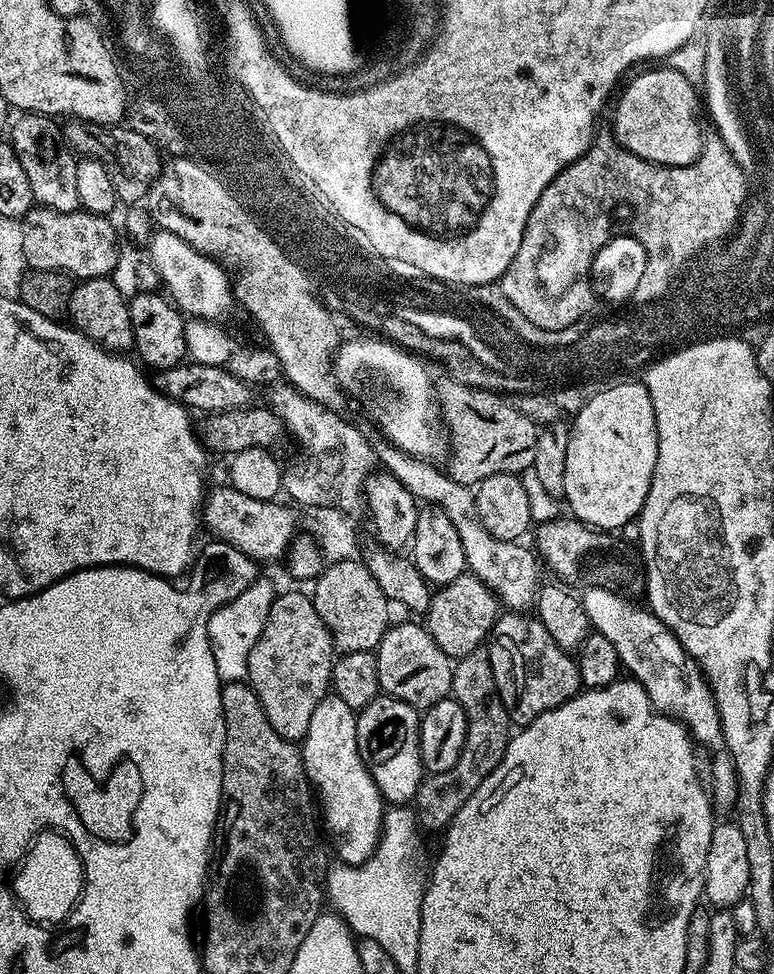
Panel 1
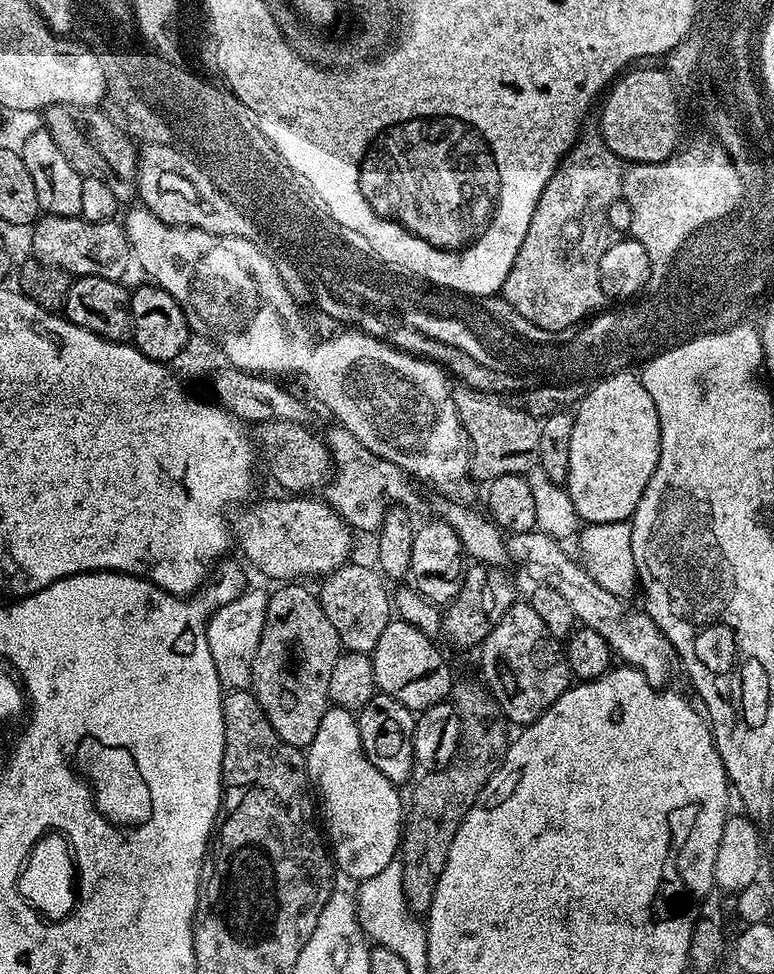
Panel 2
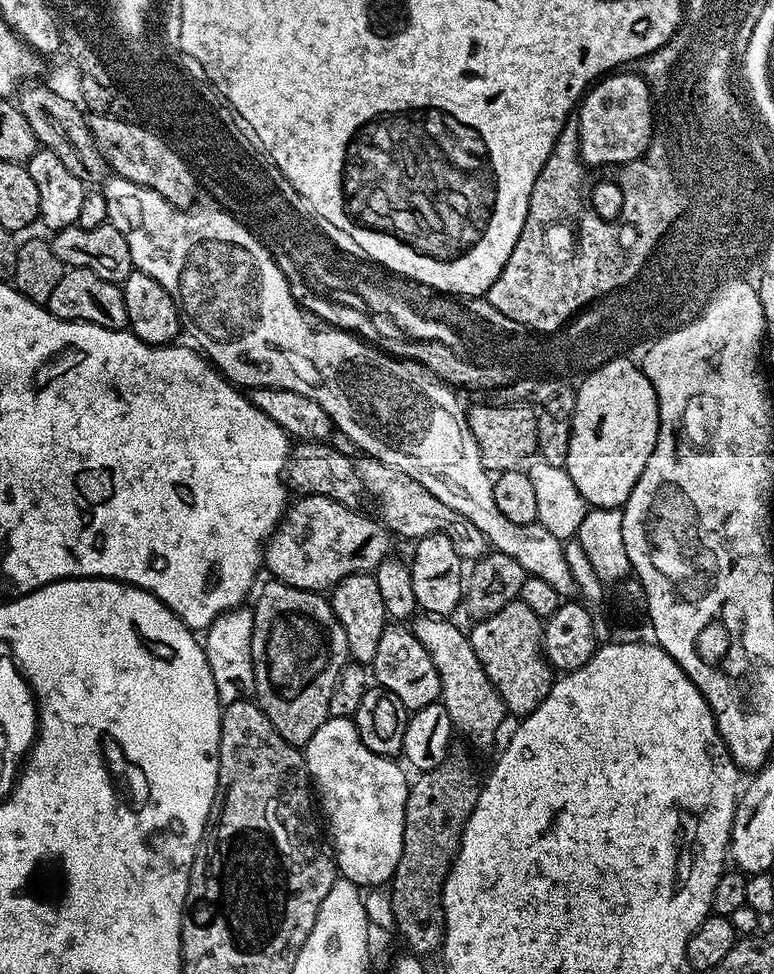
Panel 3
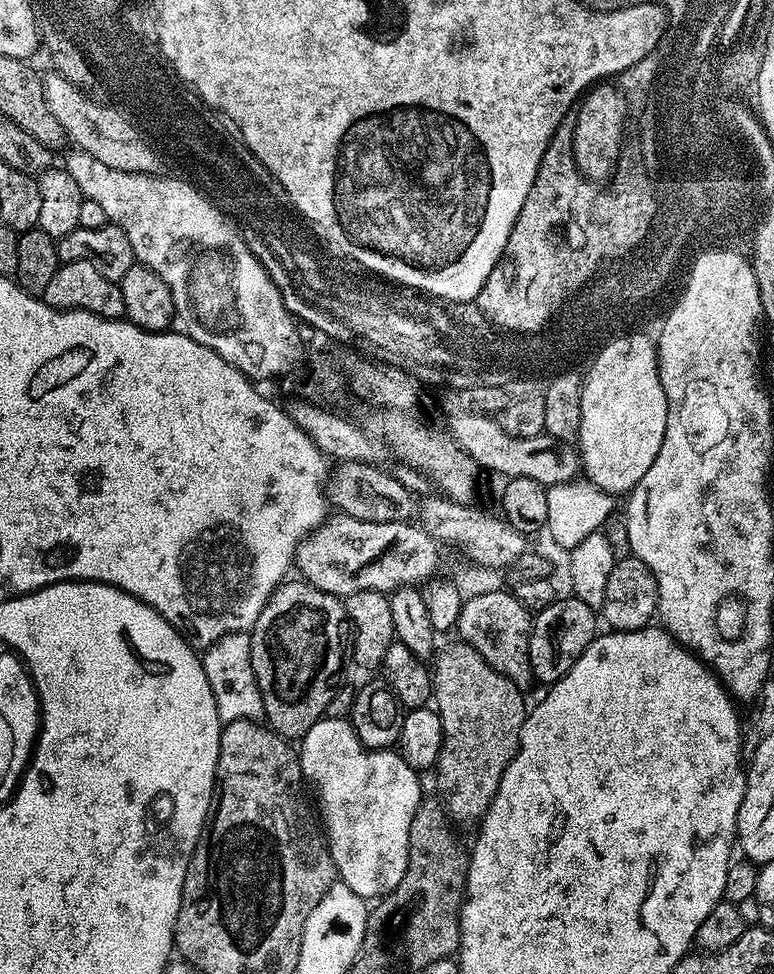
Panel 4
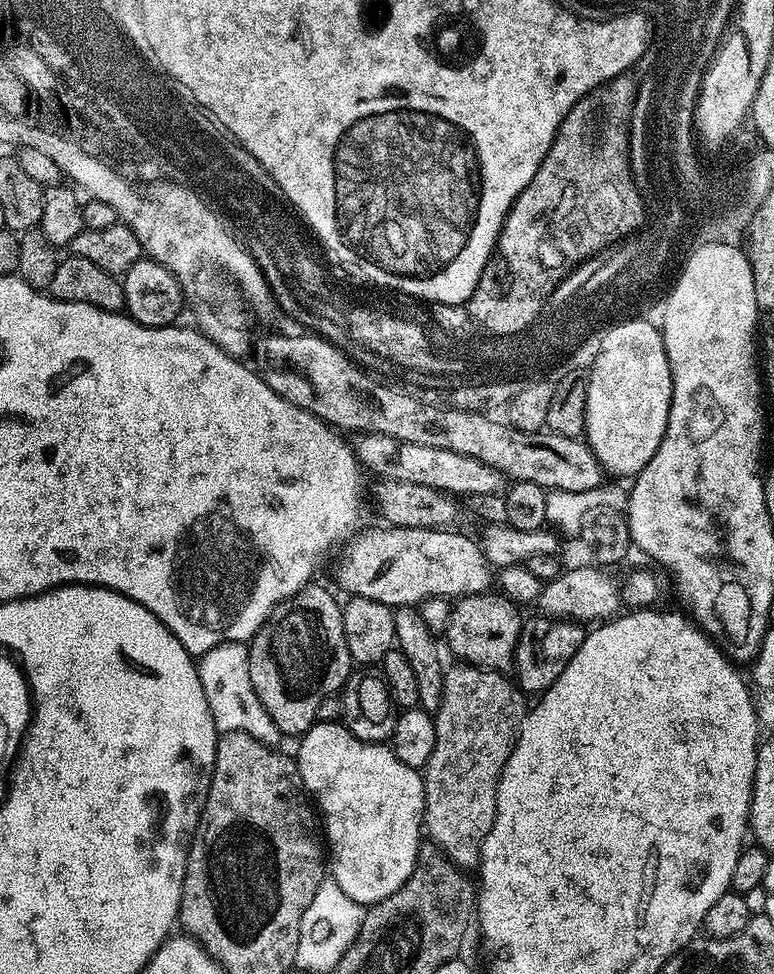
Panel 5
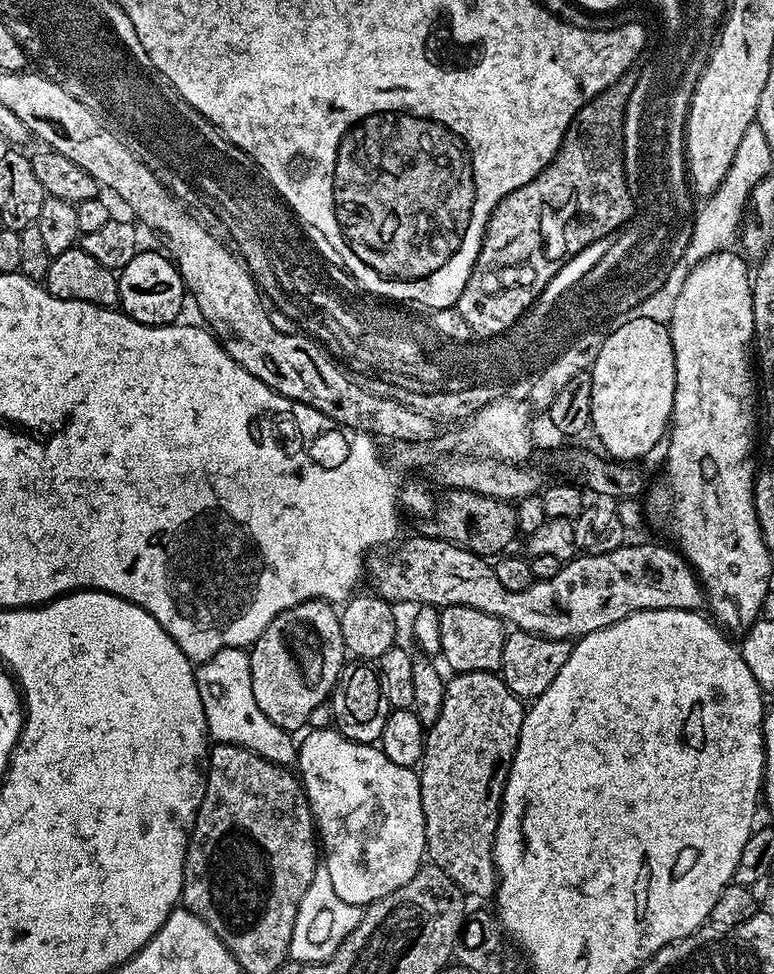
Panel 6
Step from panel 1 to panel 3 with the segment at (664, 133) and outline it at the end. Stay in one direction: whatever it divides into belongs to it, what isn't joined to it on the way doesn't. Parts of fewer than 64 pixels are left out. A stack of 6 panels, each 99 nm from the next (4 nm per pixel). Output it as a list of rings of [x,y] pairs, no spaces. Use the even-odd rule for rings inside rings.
[[[628,71],[614,72],[599,79],[581,99],[576,114],[576,129],[579,158],[587,167],[623,166],[641,159],[651,145],[654,102],[650,88],[642,75]]]

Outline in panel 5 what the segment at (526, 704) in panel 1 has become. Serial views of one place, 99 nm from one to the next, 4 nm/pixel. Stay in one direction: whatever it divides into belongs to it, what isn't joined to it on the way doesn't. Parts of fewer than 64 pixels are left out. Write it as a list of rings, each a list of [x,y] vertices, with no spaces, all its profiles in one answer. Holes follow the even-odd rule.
[[[495,591],[476,592],[473,596],[461,596],[452,604],[452,613],[446,639],[454,655],[467,663],[486,668],[489,672],[508,674],[516,663],[516,644],[522,627],[521,609]]]

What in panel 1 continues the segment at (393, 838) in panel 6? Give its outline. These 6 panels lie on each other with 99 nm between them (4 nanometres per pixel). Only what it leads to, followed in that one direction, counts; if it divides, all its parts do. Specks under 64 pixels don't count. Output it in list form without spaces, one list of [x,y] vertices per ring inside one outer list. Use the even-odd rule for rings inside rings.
[[[329,694],[314,710],[310,718],[310,730],[306,730],[302,741],[304,772],[318,797],[322,820],[331,847],[334,852],[336,847],[340,855],[340,864],[367,862],[380,840],[386,811],[386,801],[360,757],[356,741],[356,718],[354,709],[346,706],[346,702],[339,700],[336,695]]]

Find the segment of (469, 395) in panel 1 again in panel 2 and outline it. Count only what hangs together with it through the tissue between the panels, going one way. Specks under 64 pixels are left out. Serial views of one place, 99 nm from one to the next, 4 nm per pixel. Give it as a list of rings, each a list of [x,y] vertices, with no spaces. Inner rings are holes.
[[[465,386],[457,387],[452,398],[456,403],[456,413],[460,415],[460,425],[468,435],[468,471],[477,481],[487,482],[502,474],[524,474],[537,463],[540,429],[537,417],[523,407],[507,404],[504,401],[507,399],[499,395]]]

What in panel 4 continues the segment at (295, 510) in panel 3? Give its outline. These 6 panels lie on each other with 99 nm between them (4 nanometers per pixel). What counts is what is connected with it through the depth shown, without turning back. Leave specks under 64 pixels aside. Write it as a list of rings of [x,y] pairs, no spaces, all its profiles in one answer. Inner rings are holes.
[[[332,514],[300,541],[294,564],[307,583],[331,596],[346,598],[362,590],[391,594],[395,588],[419,585],[435,573],[440,560],[436,548],[437,541],[412,522],[362,522]]]

